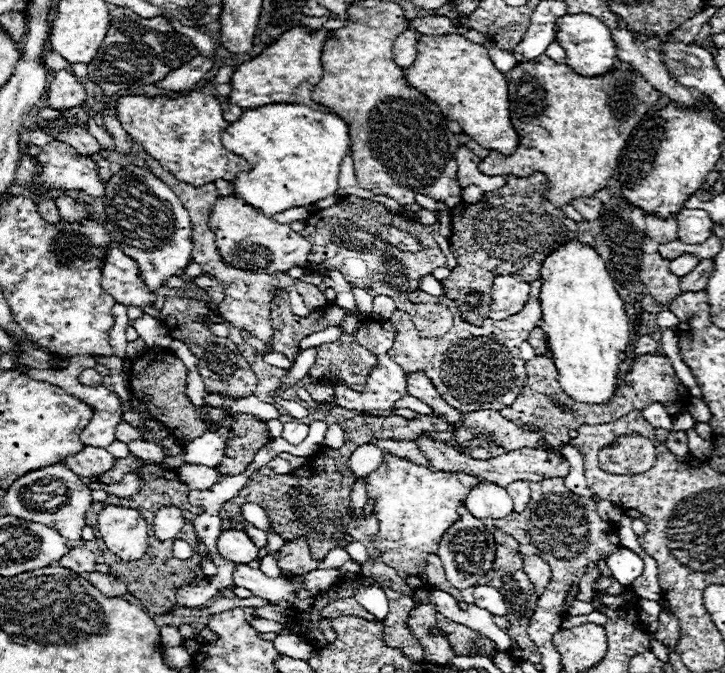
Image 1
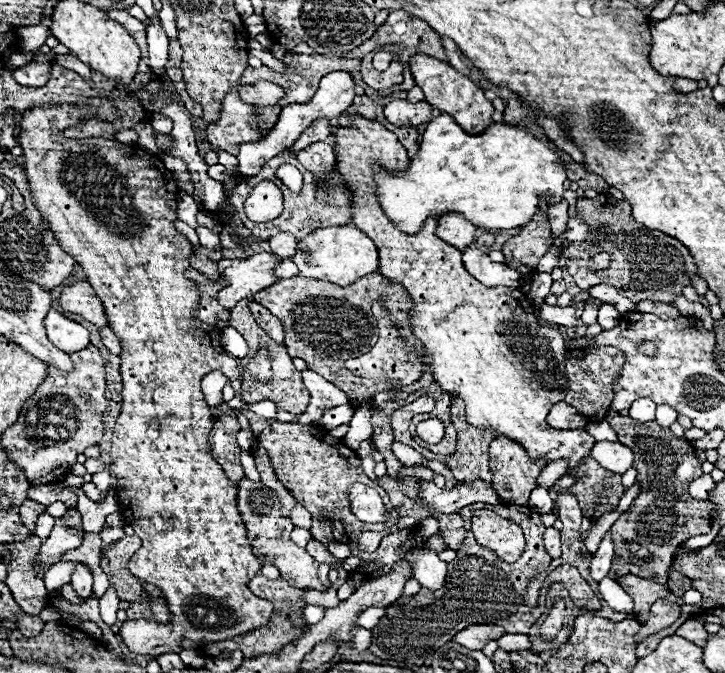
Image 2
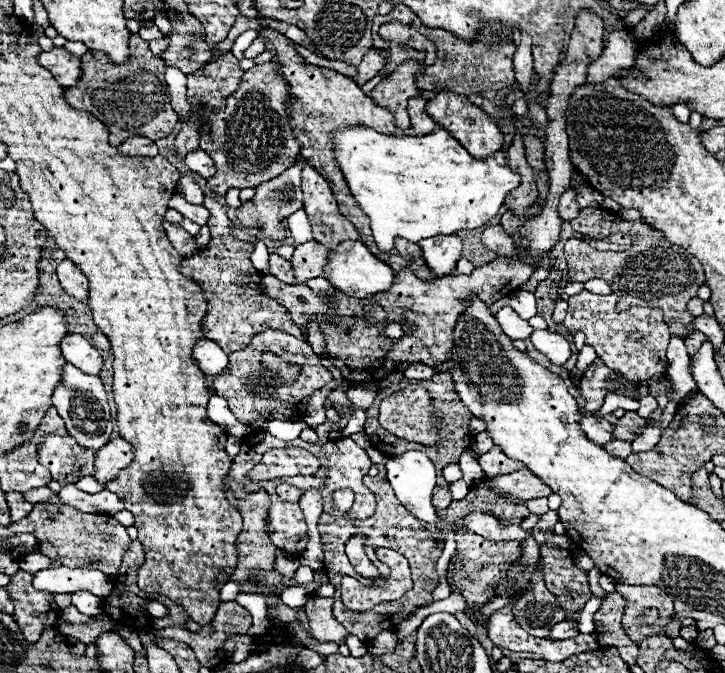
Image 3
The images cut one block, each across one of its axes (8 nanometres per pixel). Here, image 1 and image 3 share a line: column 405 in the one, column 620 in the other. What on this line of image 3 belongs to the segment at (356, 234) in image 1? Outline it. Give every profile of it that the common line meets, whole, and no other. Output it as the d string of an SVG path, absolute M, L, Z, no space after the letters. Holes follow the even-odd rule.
M584 208L578 218L574 218L572 228L588 236L606 236L612 232L626 232L632 236L632 248L626 252L600 252L590 246L586 240L568 240L564 246L564 256L568 264L568 282L586 282L592 278L604 278L612 294L618 296L618 304L630 306L652 306L664 312L664 320L672 334L688 336L686 328L692 322L692 314L686 310L686 304L696 296L698 286L704 284L702 264L688 254L682 246L670 244L662 232L650 228L642 222L622 220L618 214L600 208ZM650 294L668 294L668 296L650 296Z

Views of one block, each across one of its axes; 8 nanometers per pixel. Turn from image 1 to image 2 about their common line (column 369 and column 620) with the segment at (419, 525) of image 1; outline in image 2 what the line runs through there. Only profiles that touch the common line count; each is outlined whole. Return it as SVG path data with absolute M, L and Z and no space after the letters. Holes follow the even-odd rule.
M586 458L586 462L572 476L578 478L578 482L560 492L572 492L586 518L594 522L602 514L618 508L618 500L624 492L620 474L606 472L594 458Z

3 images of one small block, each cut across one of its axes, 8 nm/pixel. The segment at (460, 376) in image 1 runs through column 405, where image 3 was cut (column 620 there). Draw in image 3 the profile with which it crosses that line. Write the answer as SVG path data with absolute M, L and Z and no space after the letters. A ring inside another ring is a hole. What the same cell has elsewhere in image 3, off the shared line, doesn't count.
M582 290L580 294L568 298L568 314L564 318L564 326L570 334L584 332L586 344L592 344L596 348L596 354L608 368L618 370L626 374L626 378L636 382L652 378L668 366L666 348L670 340L670 330L662 318L662 312L658 308L644 306L632 306L626 312L616 312L616 300L618 298L614 294L592 294ZM630 330L638 330L642 334L642 340L632 342L628 338Z

